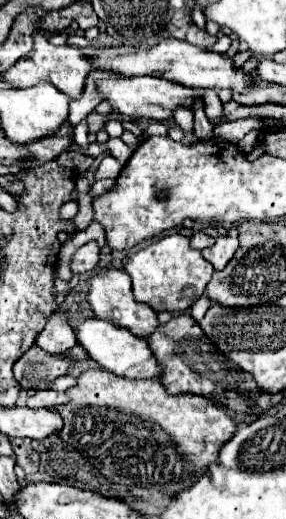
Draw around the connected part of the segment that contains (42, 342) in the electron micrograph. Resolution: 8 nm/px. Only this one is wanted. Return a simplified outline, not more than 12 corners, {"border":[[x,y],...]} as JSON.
{"border":[[50,315],[36,345],[62,355],[76,345],[64,315]]}

